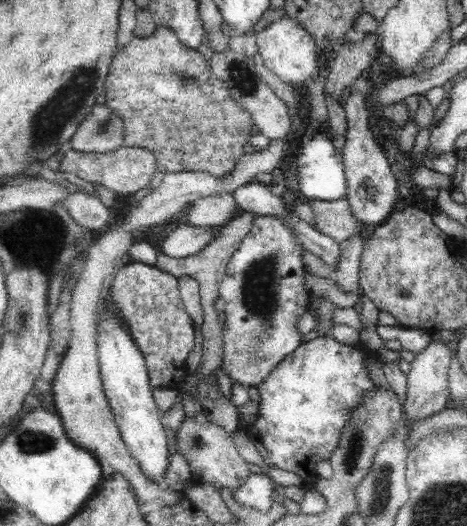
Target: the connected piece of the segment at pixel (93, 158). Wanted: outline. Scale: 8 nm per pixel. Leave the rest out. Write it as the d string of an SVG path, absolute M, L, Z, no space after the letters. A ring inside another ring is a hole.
M124 144L114 151L99 154L79 153L67 147L61 157L63 160L60 162L60 170L77 174L87 182L97 182L113 190L117 195L135 194L150 183L151 177L157 171L156 160L151 151L139 147L128 147Z

